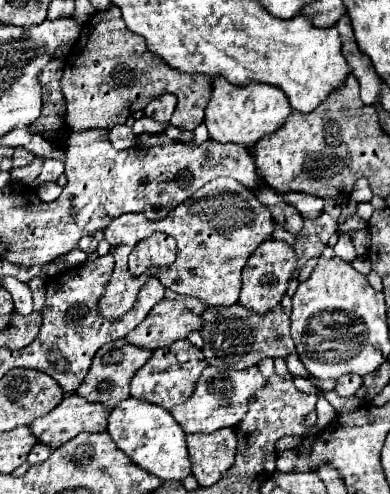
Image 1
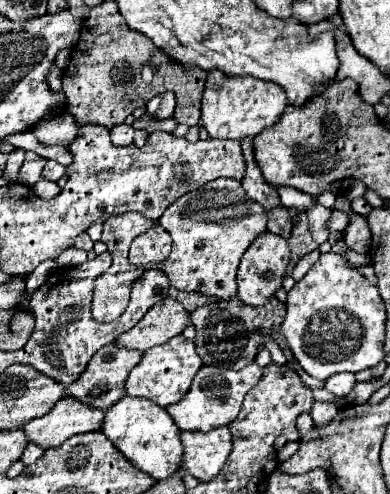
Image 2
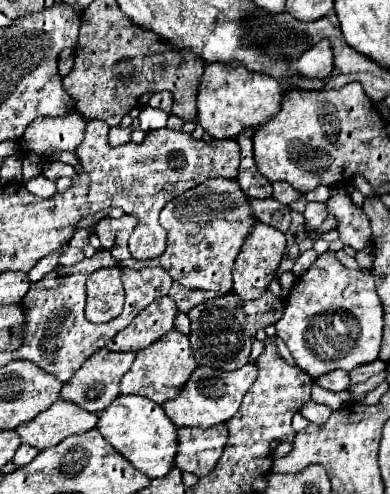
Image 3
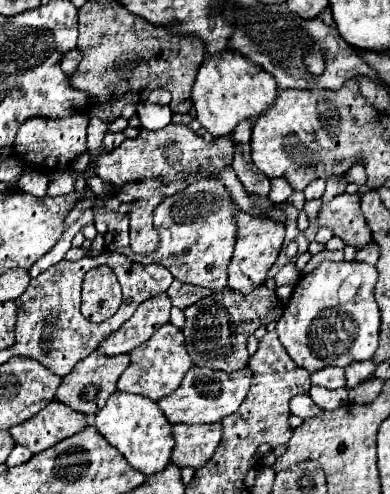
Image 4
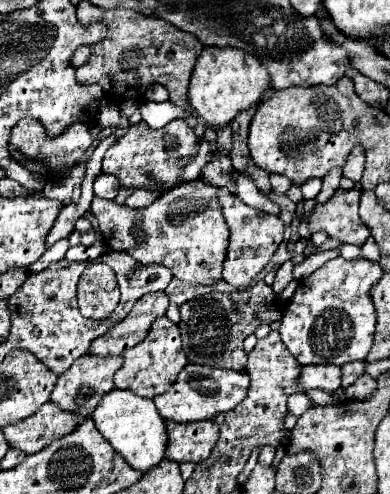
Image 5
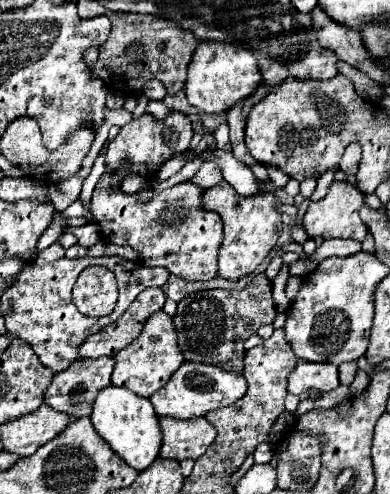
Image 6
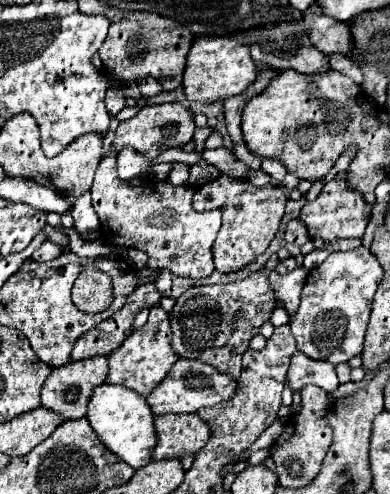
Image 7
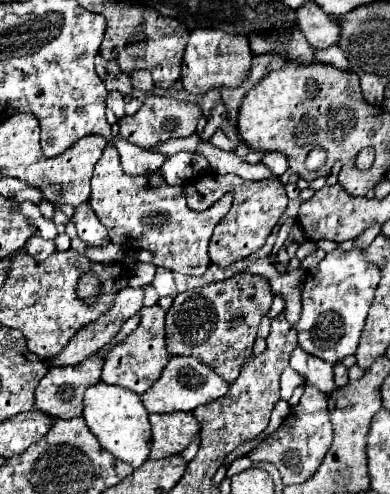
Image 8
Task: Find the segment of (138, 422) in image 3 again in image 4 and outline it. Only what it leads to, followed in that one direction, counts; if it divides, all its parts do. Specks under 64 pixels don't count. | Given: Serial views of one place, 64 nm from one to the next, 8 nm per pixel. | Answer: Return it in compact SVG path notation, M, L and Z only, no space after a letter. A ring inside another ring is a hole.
M114 392L102 410L96 412L94 426L98 432L128 460L128 464L146 476L164 470L170 462L170 452L174 446L172 424L162 416L156 402L142 398L138 394Z

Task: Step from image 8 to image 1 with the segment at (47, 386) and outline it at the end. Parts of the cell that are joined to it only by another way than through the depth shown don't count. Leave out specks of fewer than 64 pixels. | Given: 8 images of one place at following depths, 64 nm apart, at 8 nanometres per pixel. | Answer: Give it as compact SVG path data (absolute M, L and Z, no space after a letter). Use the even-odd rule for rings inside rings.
M116 340L116 342L108 342L104 344L94 360L92 360L92 366L86 374L86 378L82 380L82 384L78 386L76 394L82 396L84 400L88 402L94 402L94 404L102 404L102 406L116 406L118 402L126 400L130 396L130 380L134 376L134 372L146 364L148 356L152 356L150 350L142 350L142 348L136 348L136 346L130 346L126 344L124 340Z

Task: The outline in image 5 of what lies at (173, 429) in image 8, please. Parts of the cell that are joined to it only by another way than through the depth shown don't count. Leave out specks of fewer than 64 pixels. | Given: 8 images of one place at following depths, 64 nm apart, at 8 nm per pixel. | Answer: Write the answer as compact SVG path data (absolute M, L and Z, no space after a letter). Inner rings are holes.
M212 420L204 422L166 422L168 448L166 458L174 462L202 462L218 440L218 428Z

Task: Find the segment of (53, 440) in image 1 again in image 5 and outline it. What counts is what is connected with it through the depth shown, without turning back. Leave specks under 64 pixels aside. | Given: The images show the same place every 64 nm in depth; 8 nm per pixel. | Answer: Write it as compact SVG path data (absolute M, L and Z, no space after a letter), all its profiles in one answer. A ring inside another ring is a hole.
M46 402L40 412L28 416L28 420L20 420L12 426L6 426L2 432L10 448L22 450L26 454L36 454L52 440L66 436L72 428L76 428L78 416L56 408L52 402Z

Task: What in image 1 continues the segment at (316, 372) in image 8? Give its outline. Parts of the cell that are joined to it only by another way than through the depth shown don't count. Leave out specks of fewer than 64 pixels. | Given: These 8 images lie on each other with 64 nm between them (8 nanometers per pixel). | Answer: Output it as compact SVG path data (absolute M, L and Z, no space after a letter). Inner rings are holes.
M344 374L342 378L338 378L336 386L334 386L334 392L338 396L354 396L354 392L360 388L362 384L362 378L356 376L356 374Z

